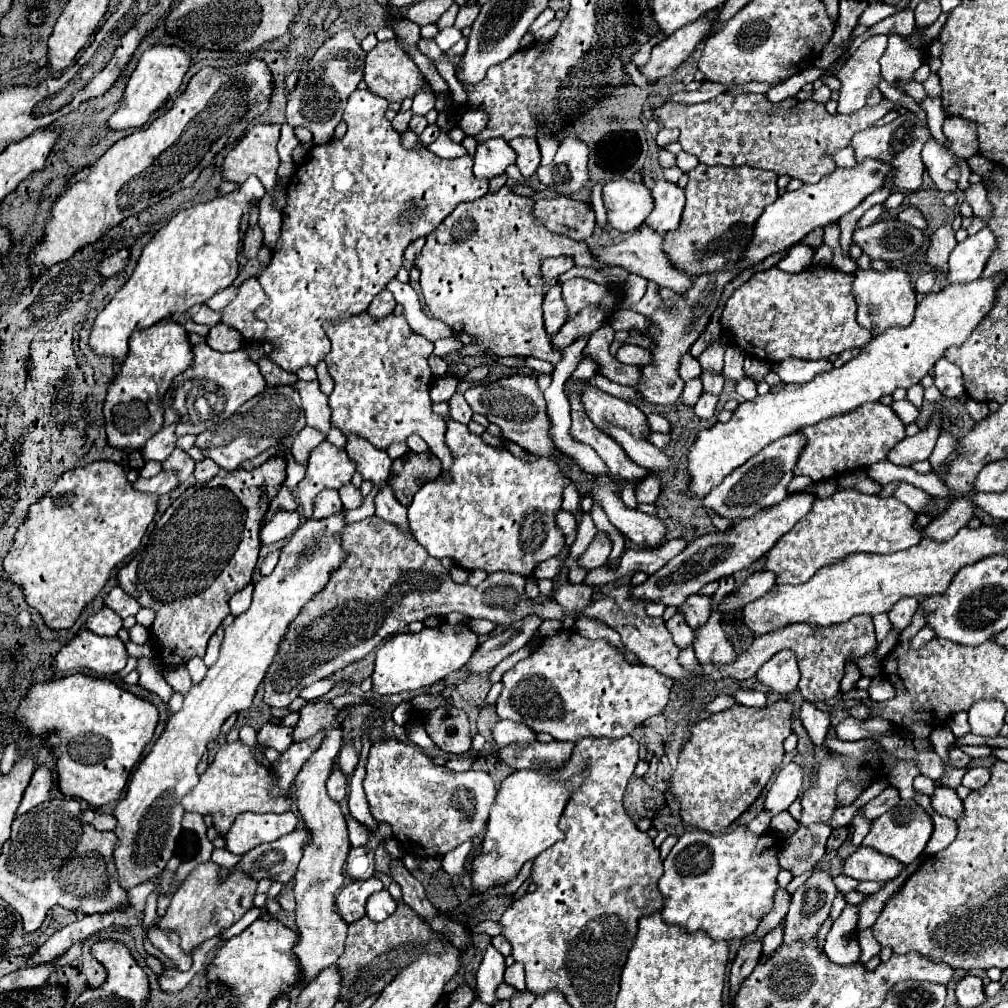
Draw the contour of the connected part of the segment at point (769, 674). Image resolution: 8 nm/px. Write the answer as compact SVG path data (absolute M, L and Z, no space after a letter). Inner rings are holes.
M792 650L776 652L776 656L772 656L764 666L760 666L756 678L778 694L792 694L798 688L800 680L794 652Z

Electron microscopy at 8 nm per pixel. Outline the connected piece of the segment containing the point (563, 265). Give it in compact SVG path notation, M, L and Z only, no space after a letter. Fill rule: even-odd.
M560 256L560 258L548 258L548 260L544 260L542 266L540 266L542 280L544 280L544 282L556 280L560 274L568 272L572 266L574 266L572 258L564 258L564 256Z

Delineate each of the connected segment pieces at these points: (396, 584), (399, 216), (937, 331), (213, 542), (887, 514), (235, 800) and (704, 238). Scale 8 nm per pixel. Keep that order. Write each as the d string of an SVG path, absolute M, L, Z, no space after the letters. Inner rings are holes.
M378 516L348 524L342 534L342 544L350 554L344 568L332 574L324 592L292 622L278 656L264 676L264 702L270 708L286 708L302 688L364 658L384 640L406 630L414 620L422 622L428 616L448 616L450 612L496 624L514 624L532 614L540 620L560 622L566 616L564 608L550 598L528 598L524 592L526 578L520 574L496 572L476 588L452 582L440 560L428 556L402 528ZM304 664L308 666L306 674L302 674Z
M354 90L342 116L348 124L346 134L340 140L332 138L326 144L312 146L286 188L288 204L282 212L282 236L274 248L276 252L272 252L270 264L258 278L270 302L256 310L256 318L268 326L264 342L274 346L270 358L286 372L316 366L318 360L326 358L330 344L322 324L366 310L372 298L402 268L404 250L412 240L436 230L456 204L472 202L488 192L488 180L478 180L472 174L472 158L468 154L442 160L428 148L404 148L400 134L384 116L386 110L388 102L384 98L368 90Z
M1004 276L986 280L980 278L972 284L956 284L956 288L932 292L918 302L916 314L908 326L894 326L874 336L868 346L844 366L822 372L810 382L786 384L780 392L768 392L766 396L756 396L750 402L742 402L728 422L718 422L706 430L700 430L698 438L688 450L688 496L704 498L734 468L742 466L764 446L782 436L798 432L800 428L830 416L850 412L860 404L878 402L896 388L910 388L918 384L950 346L960 346L980 324L982 316L986 316L992 308L996 288L1000 288L1002 280Z
M282 456L270 458L252 472L238 468L204 484L196 484L196 480L190 476L188 484L176 494L178 498L158 518L146 546L140 548L134 558L118 570L116 578L120 588L134 596L142 608L150 608L156 614L150 626L150 638L154 642L156 654L162 654L160 658L156 656L158 664L174 668L184 666L194 656L204 656L210 636L230 614L230 596L252 582L252 572L260 550L260 516L264 516L264 504L268 504L268 498L262 498L262 492L266 490L266 496L272 496L272 488L284 482L284 478L286 460Z
M838 490L828 498L818 496L812 510L764 554L764 570L776 574L774 584L804 584L822 566L840 562L850 554L892 554L918 544L922 530L914 528L914 520L916 514L894 496L882 498L858 490Z
M236 740L232 744L220 746L220 750L214 756L214 762L200 776L200 782L182 798L182 806L186 812L198 812L202 816L212 814L218 834L224 836L224 832L228 832L228 828L232 826L232 820L236 814L242 814L242 812L278 812L280 814L292 808L292 800L288 796L284 798L270 796L272 784L274 784L274 778L270 770L260 766L254 760L252 750L240 744L240 740Z
M698 164L688 172L686 206L676 232L664 236L664 250L670 262L684 270L688 276L720 270L728 260L736 260L752 236L752 220L764 212L768 204L778 198L778 176L768 170L728 168L728 166L706 166Z

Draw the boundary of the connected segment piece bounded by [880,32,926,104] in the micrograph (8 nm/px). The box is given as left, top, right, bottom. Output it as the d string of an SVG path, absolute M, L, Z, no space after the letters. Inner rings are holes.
M888 34L888 48L880 58L882 76L898 90L906 92L916 100L916 104L926 100L926 92L922 84L912 80L912 74L922 66L922 52L906 44L906 40L898 34Z

